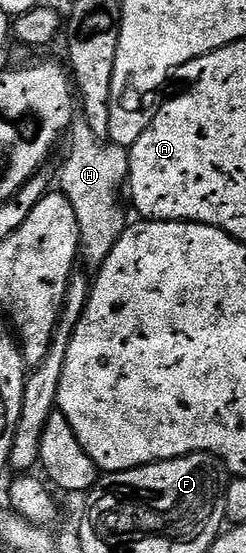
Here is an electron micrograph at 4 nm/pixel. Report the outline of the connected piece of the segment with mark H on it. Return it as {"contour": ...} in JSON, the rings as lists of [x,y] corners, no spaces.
{"contour":[[[77,109],[71,118],[70,139],[71,147],[63,165],[60,190],[73,206],[84,244],[91,245],[93,254],[105,255],[110,251],[114,236],[125,225],[116,193],[117,187],[122,188],[126,182],[130,152],[122,144],[99,140],[81,109]]]}

